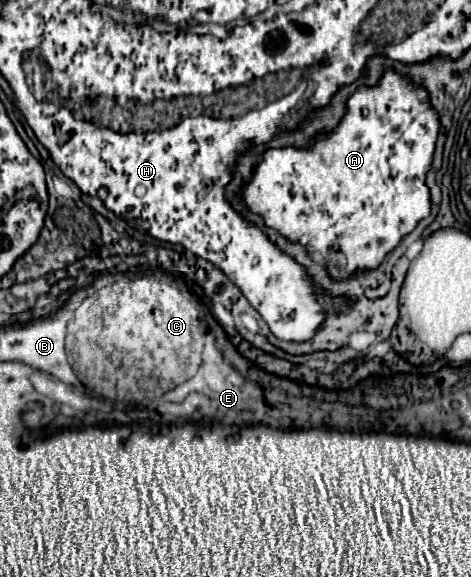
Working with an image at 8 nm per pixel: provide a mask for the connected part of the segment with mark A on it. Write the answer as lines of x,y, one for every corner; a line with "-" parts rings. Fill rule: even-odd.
387,68
385,74
379,78
379,82
375,86
357,86
357,90
353,92
353,96
347,100
347,110
345,116
341,118
341,122
337,124
337,128
333,128
327,134
317,134
313,140
311,148
295,148
295,146
287,146
287,148
267,148
261,154
261,160
257,164
257,168
251,172
251,178
245,182
245,186
239,192
239,198
243,200
243,204
257,216
263,218
265,226
275,228
283,238
291,240
291,242
299,242
301,246
307,248
309,254
323,254
325,258
325,266
331,278
349,278
357,272
367,272
367,270
375,270
381,266
381,262
385,260
385,256
401,242
401,238
405,238
407,234
411,234
415,230
415,226
427,218
431,214
431,194
429,188
425,186
425,176
431,170
431,162
433,162
433,152
435,152
435,142
437,142
437,134
439,134
439,114
431,104
429,92
415,84
411,78
405,78
403,74
395,72
393,68
-
329,254
335,254
333,258
329,258

